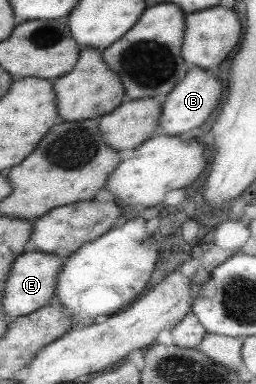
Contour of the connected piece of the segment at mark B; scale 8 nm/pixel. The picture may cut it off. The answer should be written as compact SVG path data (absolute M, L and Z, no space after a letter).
M190 66L186 77L177 83L175 89L162 102L159 132L179 136L194 127L200 127L218 107L222 93L224 93L224 85L222 85L222 74L219 70L211 71L198 66Z

